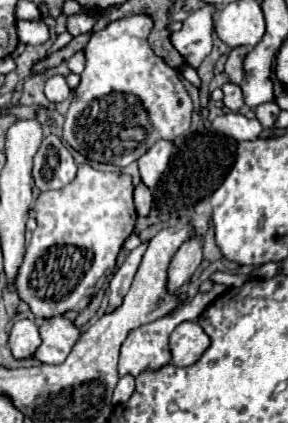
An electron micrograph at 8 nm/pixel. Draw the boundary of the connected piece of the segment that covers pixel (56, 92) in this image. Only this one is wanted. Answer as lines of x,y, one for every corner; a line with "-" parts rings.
60,74
48,78
46,88
44,88
44,94
46,94
46,98
48,98
52,104
64,102
64,100
70,96
70,88
68,88
68,84
66,84
66,78
60,76

